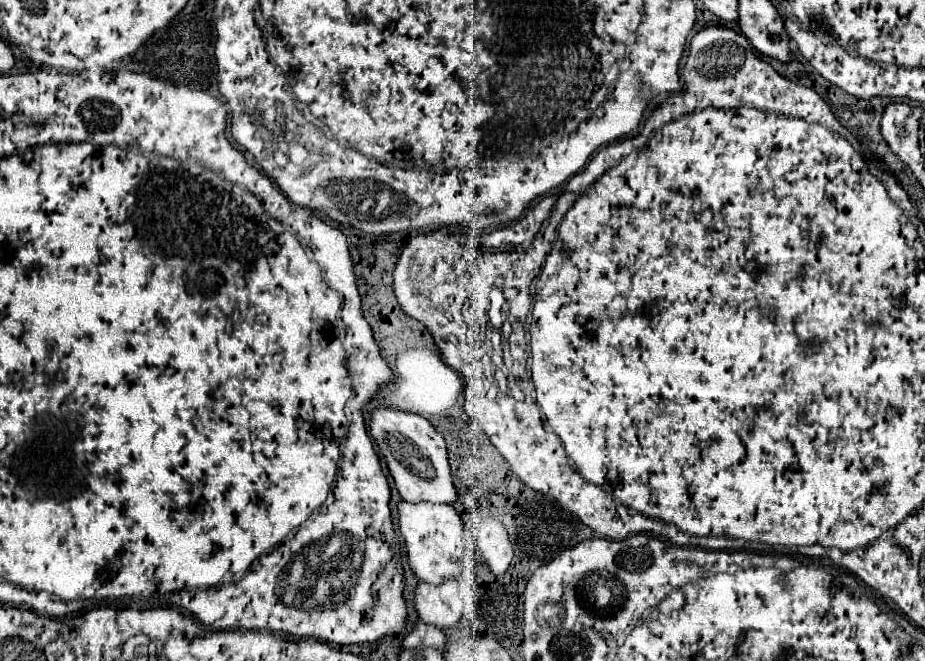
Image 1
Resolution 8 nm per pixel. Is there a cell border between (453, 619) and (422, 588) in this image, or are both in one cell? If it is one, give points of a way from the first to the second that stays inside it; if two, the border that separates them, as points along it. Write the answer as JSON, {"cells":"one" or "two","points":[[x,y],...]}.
{"cells":"one","points":[[437,602]]}

